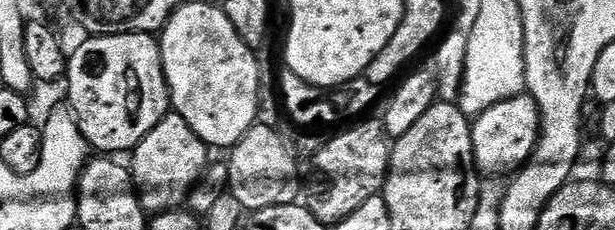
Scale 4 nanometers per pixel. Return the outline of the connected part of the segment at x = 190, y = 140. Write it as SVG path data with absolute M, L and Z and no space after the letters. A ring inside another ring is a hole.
M169 114L142 138L142 142L130 153L130 171L140 204L148 214L159 214L177 209L185 203L186 197L197 187L210 164L209 145L204 143L186 122L186 118Z

